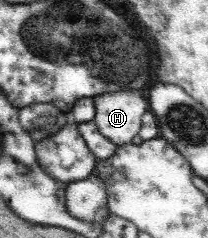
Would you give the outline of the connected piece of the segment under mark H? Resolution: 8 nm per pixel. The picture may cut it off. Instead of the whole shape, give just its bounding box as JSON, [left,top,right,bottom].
[92,90,148,146]

